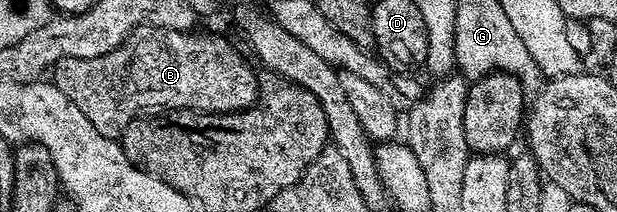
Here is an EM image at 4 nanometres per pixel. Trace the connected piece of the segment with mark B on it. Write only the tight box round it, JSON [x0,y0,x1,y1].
[53,25,260,140]

